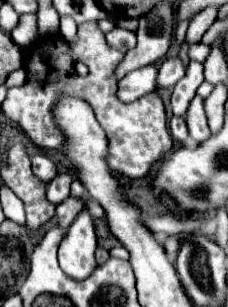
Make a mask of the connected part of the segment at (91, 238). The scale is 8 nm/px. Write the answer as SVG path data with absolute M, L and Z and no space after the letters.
M83 209L59 245L61 269L73 279L89 277L97 269L95 249L97 249L97 235L93 219L89 211Z

